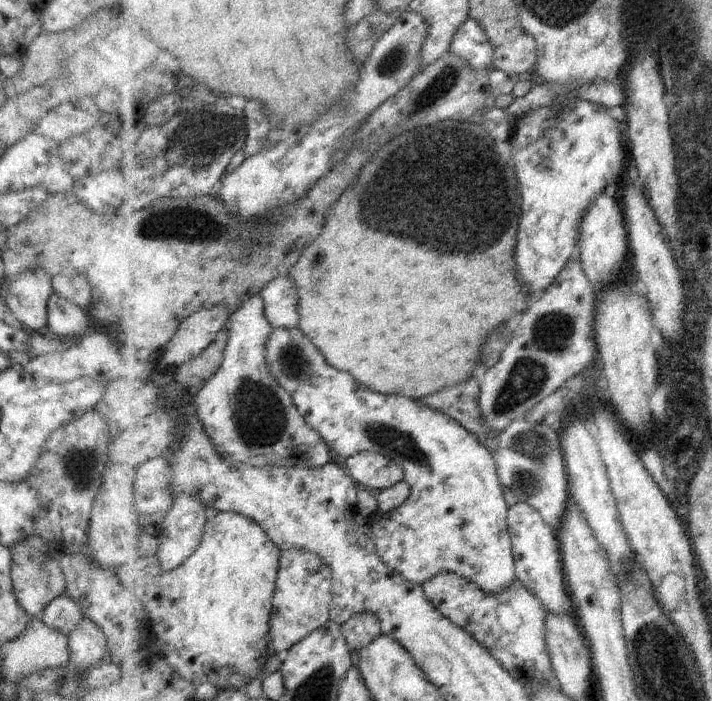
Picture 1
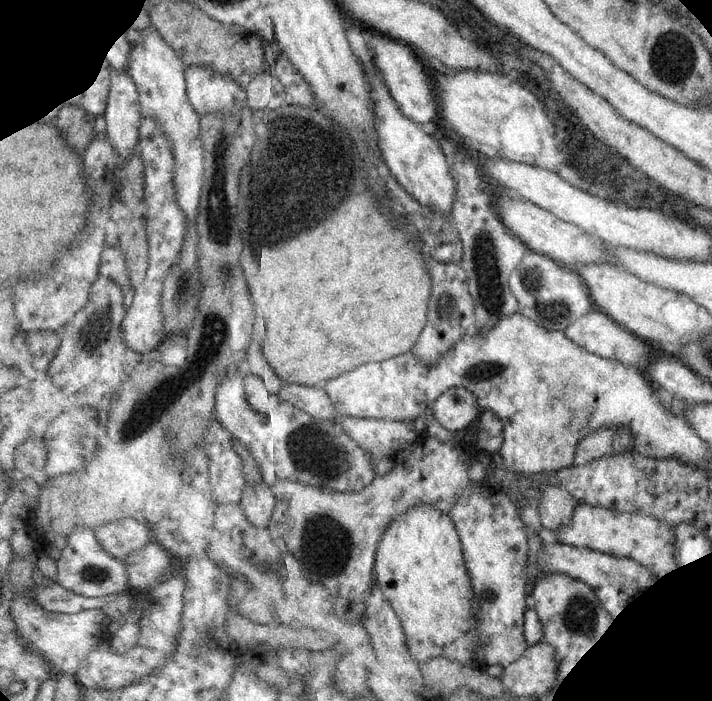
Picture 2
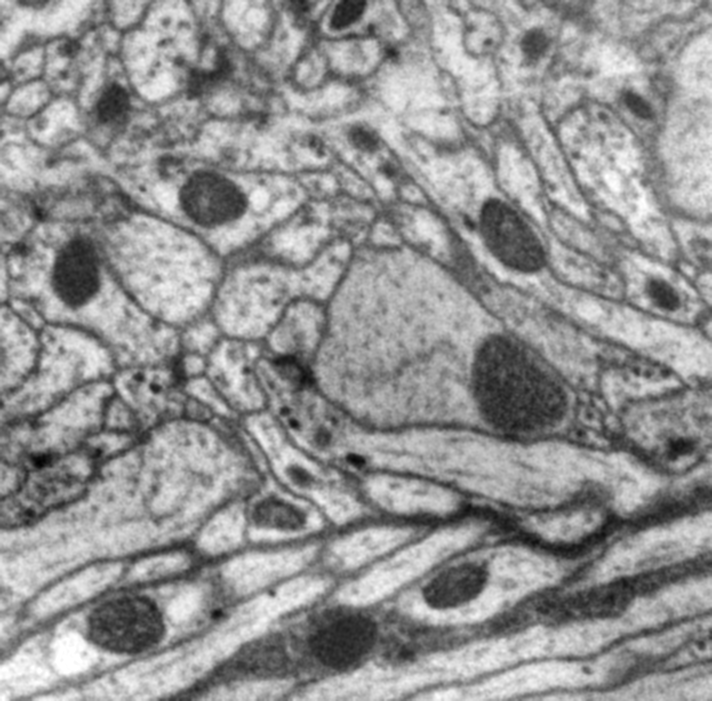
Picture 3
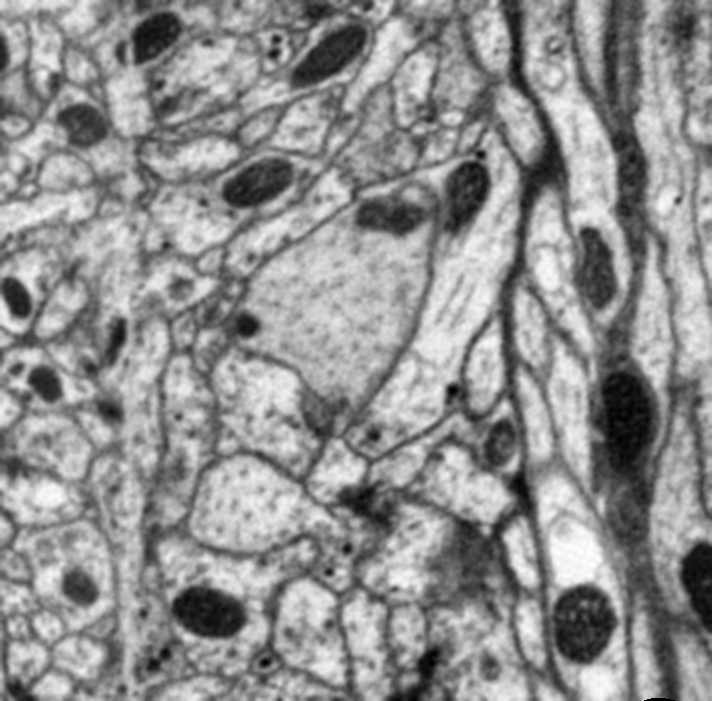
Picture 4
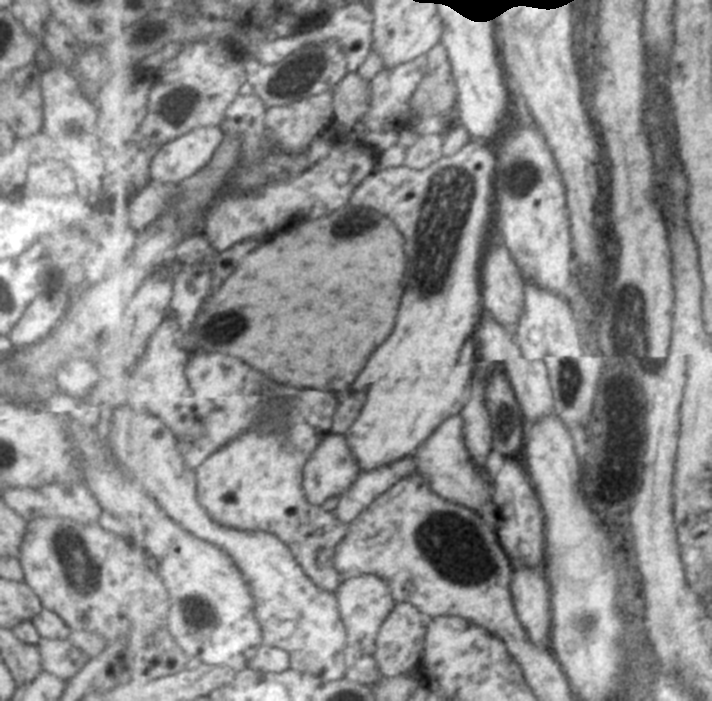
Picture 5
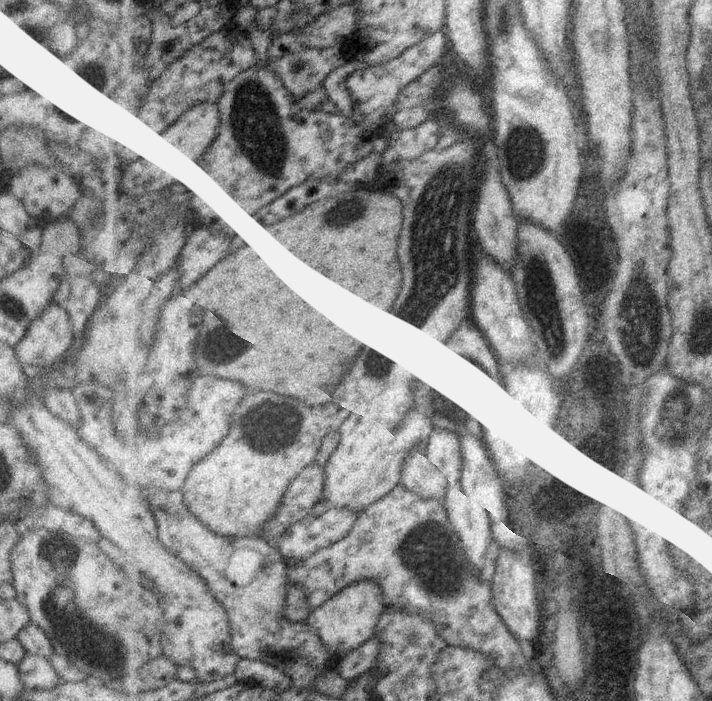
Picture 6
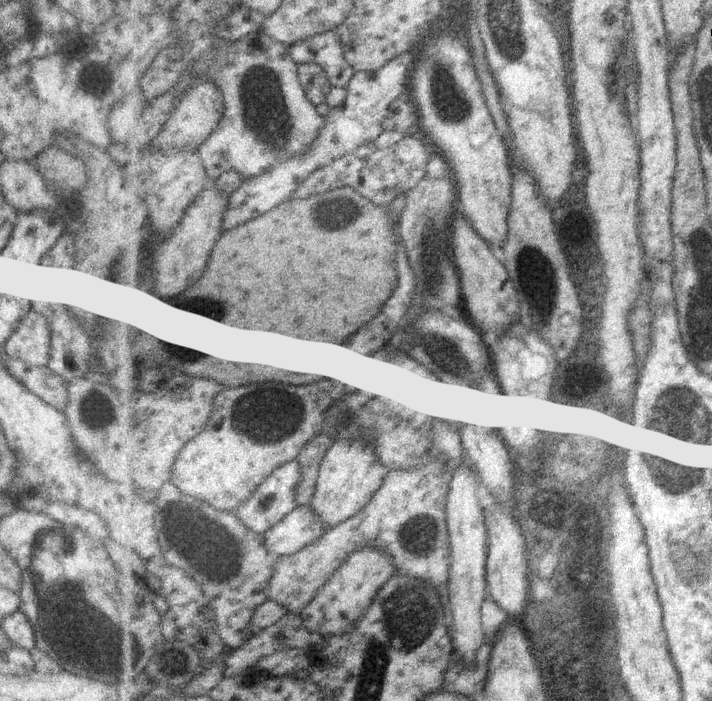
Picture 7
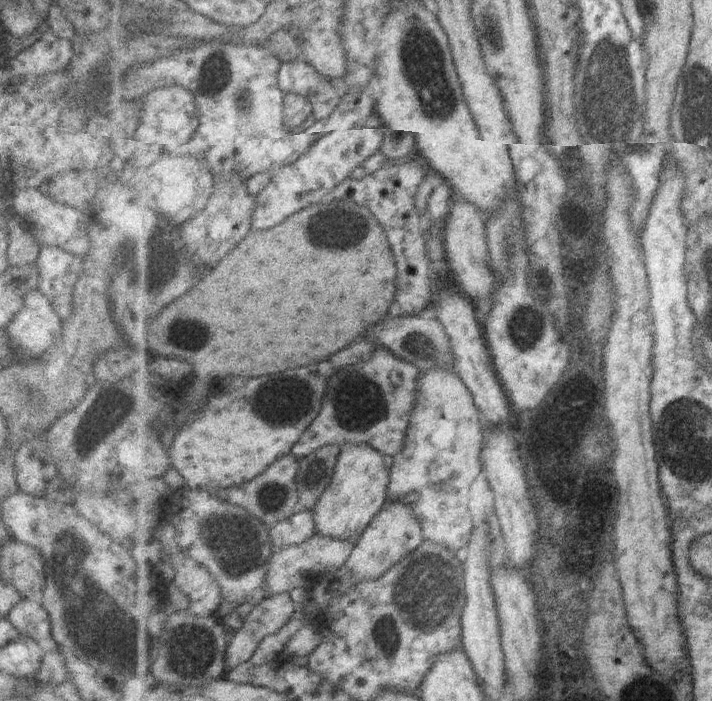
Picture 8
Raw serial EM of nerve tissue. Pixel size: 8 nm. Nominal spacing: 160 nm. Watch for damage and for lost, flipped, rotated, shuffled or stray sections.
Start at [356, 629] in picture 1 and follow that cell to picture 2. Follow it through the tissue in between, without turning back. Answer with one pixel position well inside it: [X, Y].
[558, 504]

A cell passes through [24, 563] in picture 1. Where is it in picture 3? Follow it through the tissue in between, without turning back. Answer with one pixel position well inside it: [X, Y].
[28, 65]

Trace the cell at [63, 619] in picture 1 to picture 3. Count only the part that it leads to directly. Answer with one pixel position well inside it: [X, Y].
[25, 100]

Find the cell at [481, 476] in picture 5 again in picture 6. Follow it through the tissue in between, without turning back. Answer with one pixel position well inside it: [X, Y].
[427, 472]

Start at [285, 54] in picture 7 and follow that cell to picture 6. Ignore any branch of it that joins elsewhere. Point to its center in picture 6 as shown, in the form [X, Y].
[266, 145]

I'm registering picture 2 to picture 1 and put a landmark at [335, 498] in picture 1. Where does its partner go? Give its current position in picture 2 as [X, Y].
[449, 455]

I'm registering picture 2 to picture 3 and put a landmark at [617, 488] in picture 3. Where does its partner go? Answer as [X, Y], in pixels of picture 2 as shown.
[305, 48]

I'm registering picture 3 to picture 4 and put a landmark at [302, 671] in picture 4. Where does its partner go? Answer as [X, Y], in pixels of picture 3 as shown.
[31, 351]

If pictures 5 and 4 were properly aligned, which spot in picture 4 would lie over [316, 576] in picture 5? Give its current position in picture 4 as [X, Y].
[307, 577]

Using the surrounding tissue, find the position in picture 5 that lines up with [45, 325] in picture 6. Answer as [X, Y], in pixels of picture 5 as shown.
[30, 313]

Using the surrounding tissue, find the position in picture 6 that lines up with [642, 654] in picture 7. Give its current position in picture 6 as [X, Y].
[650, 655]

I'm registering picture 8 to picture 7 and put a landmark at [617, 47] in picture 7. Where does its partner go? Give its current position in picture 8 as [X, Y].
[602, 53]

